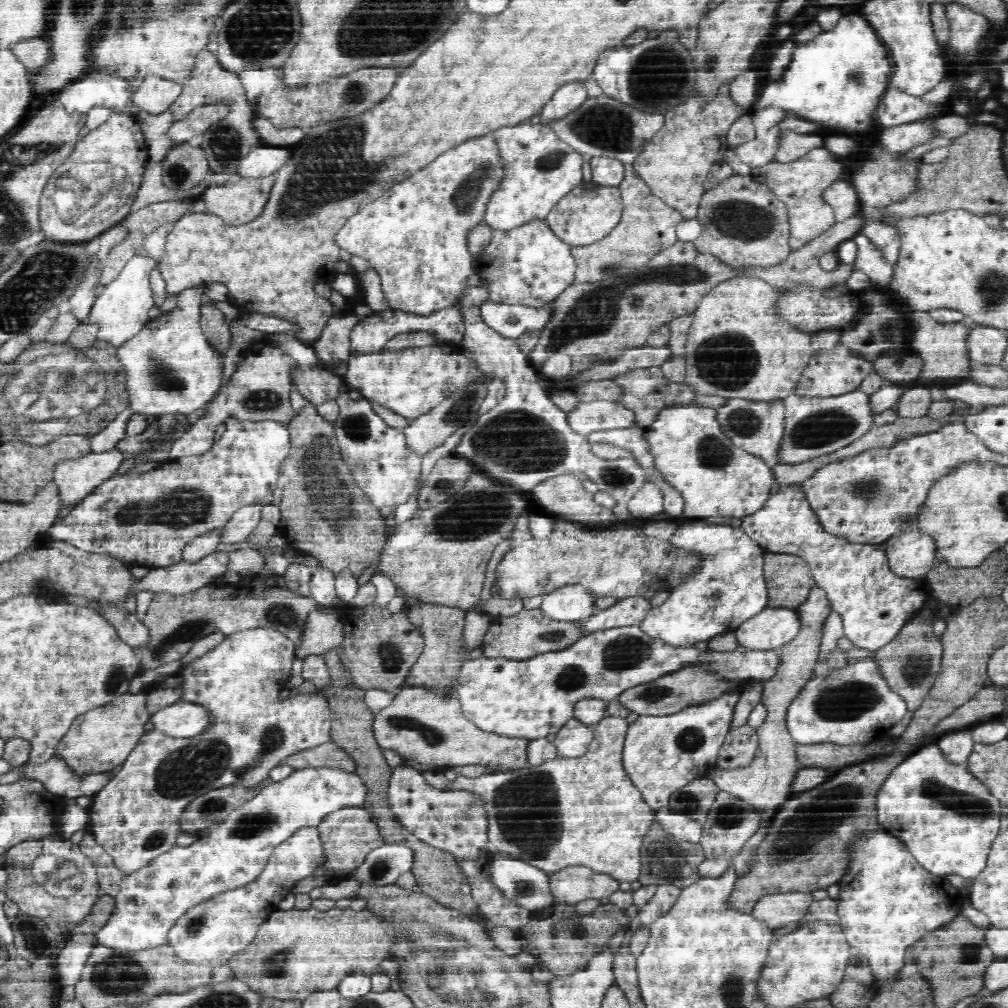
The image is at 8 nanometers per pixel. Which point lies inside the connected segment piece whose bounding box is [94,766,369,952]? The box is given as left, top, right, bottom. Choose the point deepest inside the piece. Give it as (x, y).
(149, 901)

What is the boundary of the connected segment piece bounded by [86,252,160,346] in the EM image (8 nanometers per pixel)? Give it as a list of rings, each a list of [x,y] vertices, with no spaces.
[[[136,252],[110,282],[102,285],[102,290],[86,318],[86,322],[98,324],[98,339],[118,346],[126,342],[126,339],[132,338],[138,330],[142,330],[145,323],[151,319],[148,312],[154,306],[154,292],[150,289],[150,272],[159,268],[160,263],[158,265],[156,260],[160,260],[156,255],[147,253],[144,256]]]

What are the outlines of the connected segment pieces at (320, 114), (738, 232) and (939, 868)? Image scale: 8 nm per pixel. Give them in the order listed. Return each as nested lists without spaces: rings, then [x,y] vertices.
[[[380,66],[362,67],[338,78],[306,82],[306,86],[298,88],[290,86],[289,82],[282,79],[274,84],[270,94],[258,95],[256,112],[258,116],[268,118],[278,129],[284,126],[304,126],[304,124],[314,126],[316,122],[326,122],[340,116],[354,116],[368,110],[370,106],[374,106],[374,102],[386,98],[394,82],[396,82],[396,70]]]
[[[735,174],[706,191],[702,196],[697,219],[701,232],[693,241],[700,252],[717,256],[732,266],[768,266],[782,262],[791,252],[790,215],[786,205],[768,186],[758,184],[752,174]]]
[[[937,744],[921,747],[899,762],[886,776],[882,786],[876,790],[877,822],[886,830],[904,838],[910,852],[930,873],[960,875],[974,880],[986,866],[1003,817],[998,799],[986,788],[987,786],[966,772],[963,764],[948,763],[939,752]]]

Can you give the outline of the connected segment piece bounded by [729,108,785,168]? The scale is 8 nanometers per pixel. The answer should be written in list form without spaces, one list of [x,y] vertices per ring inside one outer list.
[[[778,108],[752,112],[751,117],[755,128],[755,137],[748,142],[738,144],[738,146],[730,145],[729,150],[735,154],[738,161],[753,168],[774,160],[778,134],[781,130],[776,122],[785,117]]]

